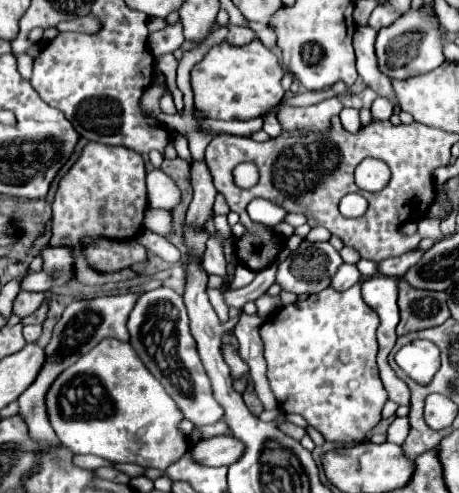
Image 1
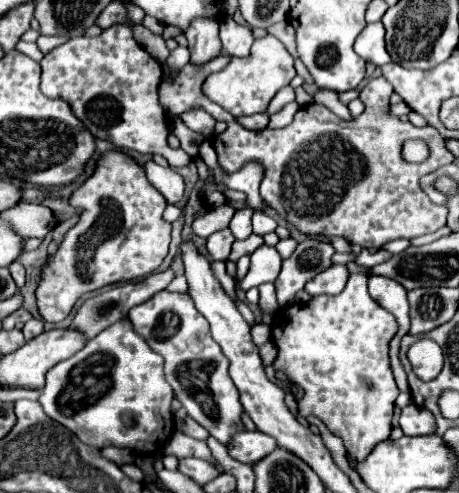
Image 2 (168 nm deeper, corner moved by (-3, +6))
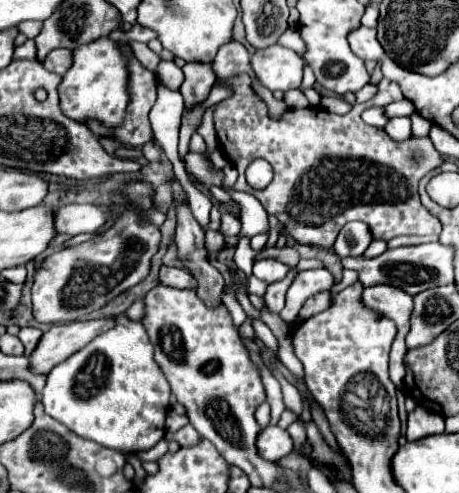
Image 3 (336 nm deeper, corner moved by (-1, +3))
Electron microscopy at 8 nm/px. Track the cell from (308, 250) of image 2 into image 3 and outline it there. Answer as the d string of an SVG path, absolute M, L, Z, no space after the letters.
M288 271L288 275L282 281L276 281L276 283L270 283L268 285L268 291L264 295L264 301L266 301L266 307L270 311L276 311L276 313L282 311L284 299L286 299L286 291L292 285L292 281L294 281L296 275L298 275L298 271Z

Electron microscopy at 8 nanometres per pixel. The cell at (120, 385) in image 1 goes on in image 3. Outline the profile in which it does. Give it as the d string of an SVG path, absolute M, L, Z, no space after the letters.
M126 313L116 315L116 325L110 331L98 335L86 347L70 355L66 361L58 363L48 373L40 397L46 415L54 417L56 421L62 421L76 435L122 453L148 451L166 435L164 419L168 411L168 399L170 387L164 373L154 363L154 351L146 329L138 321L128 319Z

